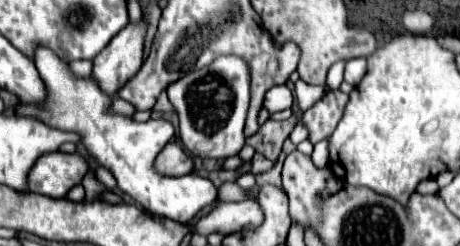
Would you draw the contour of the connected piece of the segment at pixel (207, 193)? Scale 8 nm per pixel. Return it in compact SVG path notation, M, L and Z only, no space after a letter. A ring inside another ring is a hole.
M38 47L34 53L34 65L42 75L42 81L48 89L50 105L44 109L32 109L30 105L20 105L16 111L22 115L34 115L50 127L72 131L80 135L80 143L86 147L88 155L100 165L106 167L116 183L118 189L138 201L144 209L154 215L168 217L178 223L188 223L202 207L212 205L216 201L216 187L210 179L200 177L196 173L182 175L182 177L168 177L156 171L150 161L156 161L156 155L174 137L172 123L164 119L150 119L146 123L138 123L132 117L120 115L112 111L112 97L106 95L94 77L80 77L76 75L66 61L54 55L48 47Z

